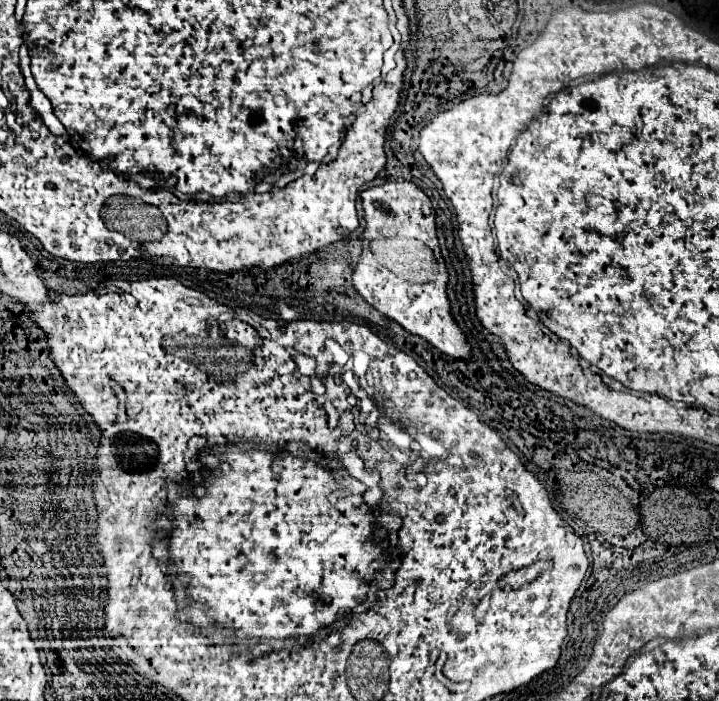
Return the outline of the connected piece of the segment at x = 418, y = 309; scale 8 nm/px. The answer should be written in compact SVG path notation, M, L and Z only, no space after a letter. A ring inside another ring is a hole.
M405 179L371 187L363 191L361 197L367 227L363 233L363 255L353 271L353 285L359 295L409 333L427 339L441 353L471 361L471 345L449 307L449 273L439 255L431 199L413 181ZM425 241L429 241L429 245ZM431 253L437 263L431 261Z

